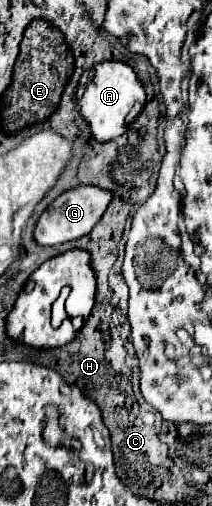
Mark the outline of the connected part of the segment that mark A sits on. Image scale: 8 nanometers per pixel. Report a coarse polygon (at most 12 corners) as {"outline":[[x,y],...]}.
{"outline":[[98,63],[78,103],[94,139],[126,133],[146,91],[126,63]]}

